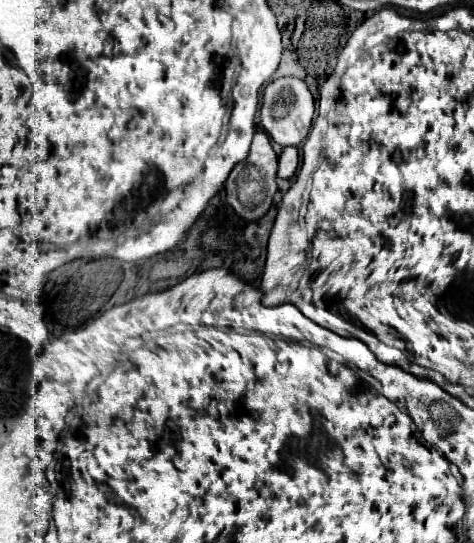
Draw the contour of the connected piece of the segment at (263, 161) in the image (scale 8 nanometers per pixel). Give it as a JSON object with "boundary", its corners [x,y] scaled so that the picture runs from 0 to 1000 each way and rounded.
{"boundary":[[[542,243],[525,276],[521,295],[513,295],[508,302],[500,302],[475,339],[479,350],[479,376],[496,387],[496,394],[504,401],[513,401],[517,409],[538,409],[546,401],[555,401],[563,394],[563,387],[572,383],[576,372],[576,357],[584,354],[584,284],[572,273],[568,250],[559,243]]]}

